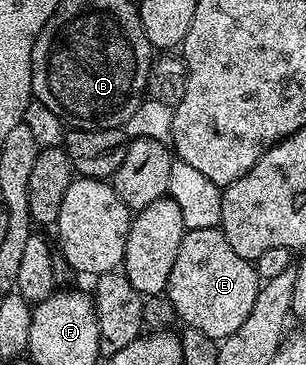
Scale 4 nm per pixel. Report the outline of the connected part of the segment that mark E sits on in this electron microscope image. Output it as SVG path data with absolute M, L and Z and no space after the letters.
M199 228L186 230L179 244L179 256L175 256L175 264L171 267L171 276L165 285L165 294L173 305L173 310L186 323L190 330L203 332L203 336L214 340L223 340L251 316L251 307L255 305L255 296L261 290L262 279L257 276L256 265L250 259L239 256L231 244L227 244L227 236L219 228Z

